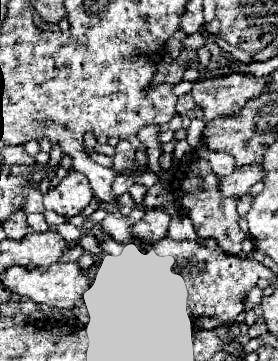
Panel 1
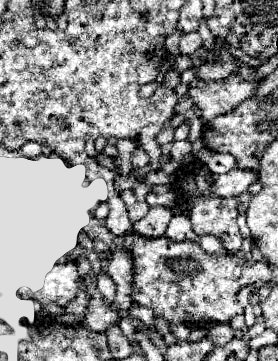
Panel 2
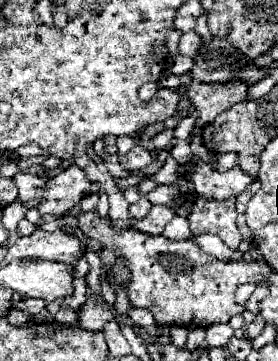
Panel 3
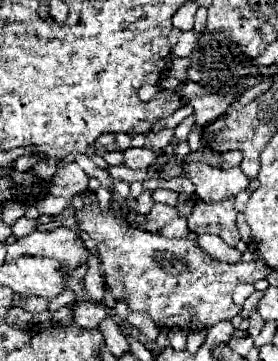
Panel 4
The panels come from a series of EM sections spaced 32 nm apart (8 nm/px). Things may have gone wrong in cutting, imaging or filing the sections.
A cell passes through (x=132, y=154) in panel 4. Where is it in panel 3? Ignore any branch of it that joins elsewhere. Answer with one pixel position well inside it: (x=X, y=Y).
(x=139, y=158)

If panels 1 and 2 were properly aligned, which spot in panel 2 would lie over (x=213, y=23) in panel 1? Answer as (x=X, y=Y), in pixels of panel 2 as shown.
(x=213, y=23)

